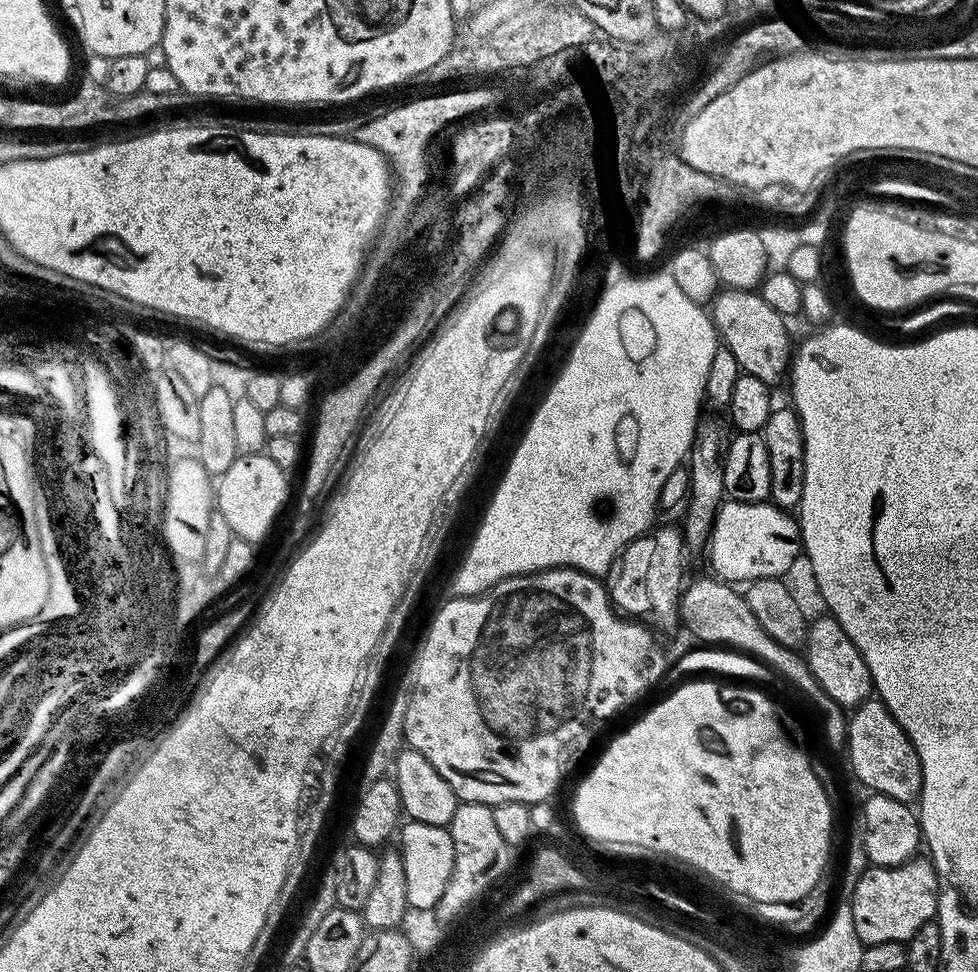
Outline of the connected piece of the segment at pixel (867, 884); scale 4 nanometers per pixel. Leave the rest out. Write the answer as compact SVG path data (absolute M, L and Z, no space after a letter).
M913 858L893 868L869 867L854 886L850 899L854 930L861 944L909 941L913 934L936 915L938 878L931 859Z

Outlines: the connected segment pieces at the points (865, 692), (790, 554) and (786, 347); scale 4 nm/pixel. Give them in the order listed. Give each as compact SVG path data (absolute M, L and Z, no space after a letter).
M821 614L815 621L808 625L808 636L804 639L802 655L808 662L808 669L812 671L812 676L816 679L816 685L827 694L835 704L839 704L845 710L855 710L861 703L873 695L872 675L854 642L850 642L850 634L842 630L842 626L834 617Z
M725 499L714 518L712 536L706 545L707 552L708 560L712 563L711 571L733 586L744 586L753 580L784 578L795 566L796 559L802 556L800 526L795 515L777 504L743 504Z
M729 288L721 291L711 301L710 315L716 326L723 347L738 358L741 373L762 378L769 386L776 386L780 379L790 372L790 357L794 352L794 340L788 337L785 317L774 310L761 298L759 291L738 290Z

